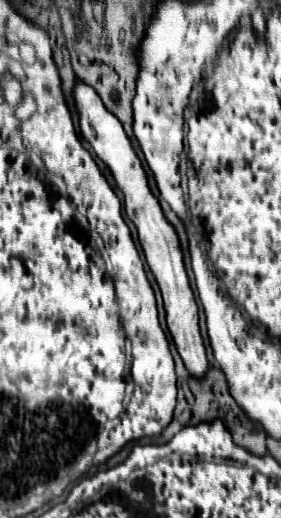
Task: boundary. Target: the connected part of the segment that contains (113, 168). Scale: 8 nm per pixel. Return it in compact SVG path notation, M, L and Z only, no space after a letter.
M81 79L75 81L73 101L75 101L77 113L79 113L79 127L81 127L81 133L83 133L85 141L93 147L95 155L109 167L117 187L125 195L125 213L137 227L139 243L143 247L147 265L151 267L151 271L157 279L157 285L161 289L165 311L167 311L167 327L173 335L177 351L179 351L187 371L195 377L201 377L207 371L207 355L205 355L203 337L199 333L197 303L195 303L195 297L193 297L193 291L189 287L189 279L187 279L187 273L185 273L183 251L181 251L181 245L179 245L179 237L177 237L173 225L163 215L163 209L161 209L157 197L151 193L147 173L145 173L133 145L131 145L131 139L127 137L121 121L117 121L117 117L113 117L113 113L109 113L109 109L105 109L105 105L97 97L95 89L85 85Z

